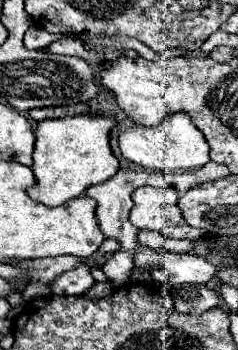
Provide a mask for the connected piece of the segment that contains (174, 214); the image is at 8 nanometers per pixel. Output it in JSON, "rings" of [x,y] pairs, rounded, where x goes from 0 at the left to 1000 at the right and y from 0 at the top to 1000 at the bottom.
{"rings":[[[588,531],[555,549],[555,600],[546,634],[571,651],[681,657],[706,646],[773,640],[765,606],[739,594],[748,554],[731,537],[655,537]]]}

